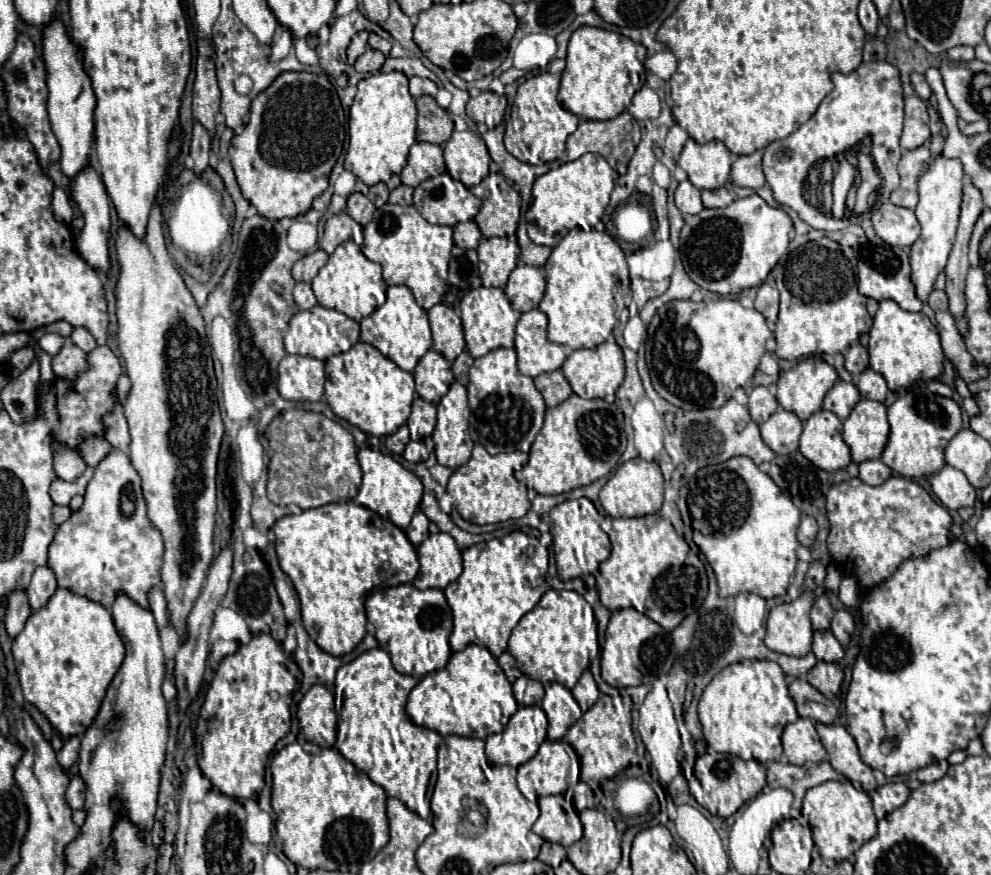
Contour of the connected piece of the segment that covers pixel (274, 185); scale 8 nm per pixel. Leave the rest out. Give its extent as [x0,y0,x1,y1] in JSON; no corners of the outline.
[230,73,344,219]

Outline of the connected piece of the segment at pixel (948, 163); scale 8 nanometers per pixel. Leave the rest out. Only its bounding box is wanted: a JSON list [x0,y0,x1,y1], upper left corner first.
[910,155,964,301]

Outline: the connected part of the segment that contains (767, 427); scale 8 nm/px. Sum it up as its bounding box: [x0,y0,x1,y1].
[760,409,802,455]

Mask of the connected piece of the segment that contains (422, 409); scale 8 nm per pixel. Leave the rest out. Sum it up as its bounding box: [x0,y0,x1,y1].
[408,397,436,441]

